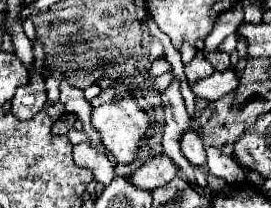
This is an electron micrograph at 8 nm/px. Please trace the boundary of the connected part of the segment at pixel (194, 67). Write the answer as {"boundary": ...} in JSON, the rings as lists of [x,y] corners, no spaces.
{"boundary":[[[196,52],[196,56],[192,58],[192,62],[190,62],[188,66],[184,66],[184,74],[186,74],[186,78],[188,78],[188,84],[198,82],[198,80],[210,76],[212,72],[214,72],[212,64],[210,64],[200,52]]]}

